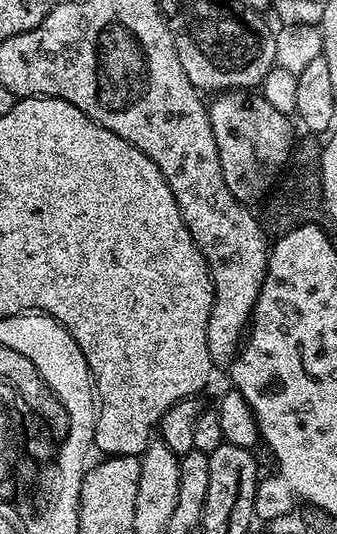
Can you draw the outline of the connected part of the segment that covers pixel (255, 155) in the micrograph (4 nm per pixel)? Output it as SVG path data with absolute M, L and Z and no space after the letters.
M249 90L214 95L208 101L207 107L209 121L215 130L215 146L219 146L219 166L223 166L223 182L227 182L227 190L231 190L231 194L235 194L235 198L246 206L253 206L256 200L264 201L274 191L279 177L286 171L292 157L295 147L294 121L275 110L275 106L271 106L265 96Z

